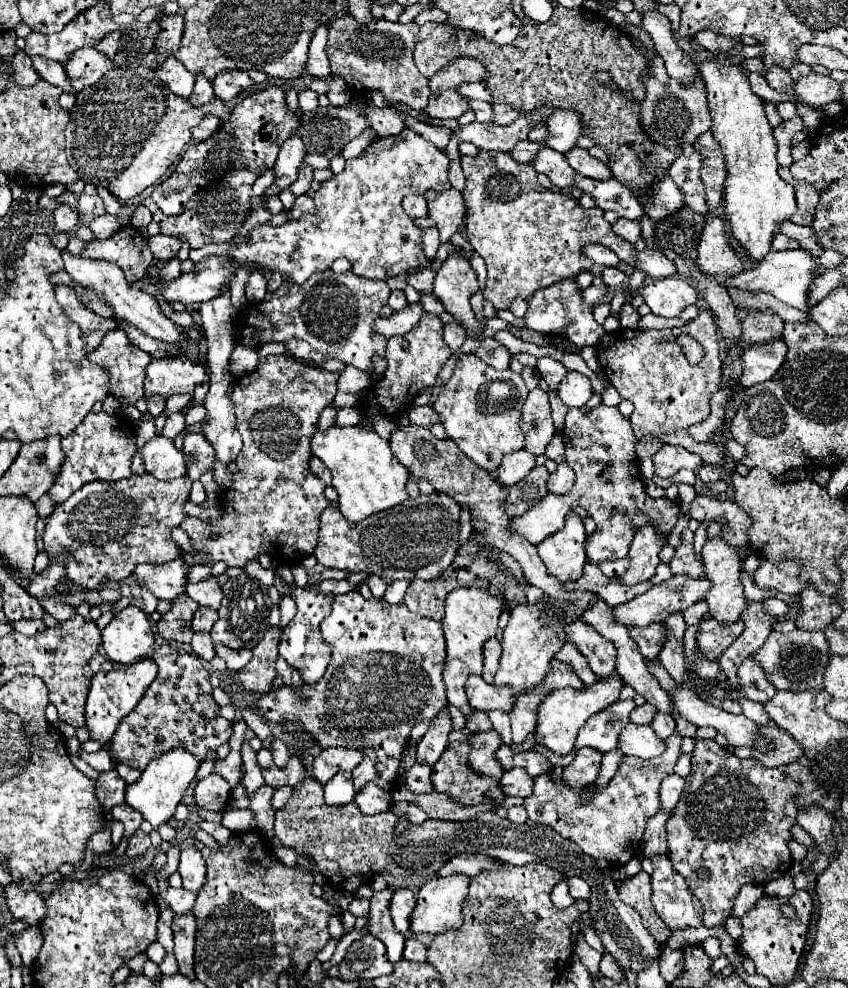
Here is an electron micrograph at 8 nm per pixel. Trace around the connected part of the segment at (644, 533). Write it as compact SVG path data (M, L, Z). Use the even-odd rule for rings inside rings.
M648 525L640 529L630 545L628 557L630 557L630 569L620 577L622 583L634 585L640 581L648 581L660 563L658 553L668 543L668 535L660 533L656 525Z

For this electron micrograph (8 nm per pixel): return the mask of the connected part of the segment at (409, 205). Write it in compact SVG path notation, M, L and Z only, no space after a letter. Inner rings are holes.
M408 195L408 197L402 201L402 207L404 207L406 215L410 215L412 219L416 219L416 217L426 217L426 215L428 215L426 199L424 199L422 195Z

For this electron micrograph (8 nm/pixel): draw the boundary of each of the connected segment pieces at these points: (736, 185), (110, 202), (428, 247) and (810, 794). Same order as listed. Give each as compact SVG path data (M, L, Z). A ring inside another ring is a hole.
M736 49L714 51L714 59L700 65L700 75L708 91L708 109L712 115L712 133L720 143L726 159L726 191L724 211L732 225L732 235L742 243L754 261L764 259L770 251L776 225L786 221L796 211L794 187L778 175L776 139L764 113L764 101L752 93L748 83L748 69L740 63L728 63L728 59L742 61Z
M99 186L96 190L100 198L103 200L108 214L113 215L113 211L116 211L118 208L122 207L122 205L118 202L119 199L110 194L106 188Z
M428 227L424 231L424 239L422 239L422 247L424 247L424 253L428 259L436 257L436 251L440 247L440 239L438 239L438 229L436 227Z
M714 739L696 741L696 747L692 751L692 771L684 781L686 787L684 793L680 795L678 805L690 805L690 807L672 813L672 817L666 823L670 861L680 875L686 875L684 879L690 885L690 891L702 903L704 925L714 927L724 923L724 919L730 915L732 899L736 897L742 885L746 883L766 885L768 881L788 873L788 869L792 867L788 841L792 839L790 827L796 823L796 799L816 801L822 805L822 797L828 793L822 793L824 789L812 777L810 761L806 757L790 765L768 769L758 759L738 759L734 753L720 747ZM698 867L706 867L710 871L710 879L706 881L696 879L694 871Z

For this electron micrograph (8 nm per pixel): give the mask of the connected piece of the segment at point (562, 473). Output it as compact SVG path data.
M566 461L558 463L556 471L550 473L548 491L550 493L566 493L572 489L572 485L574 485L574 471L570 469L570 465Z

